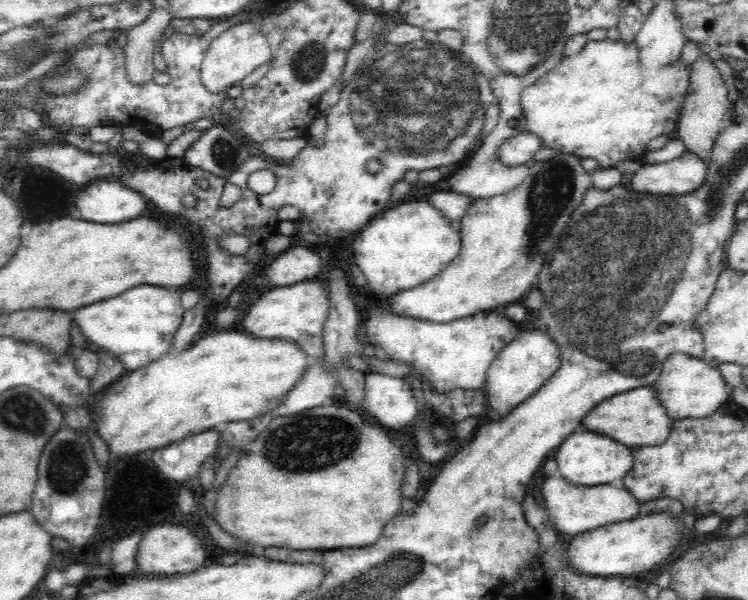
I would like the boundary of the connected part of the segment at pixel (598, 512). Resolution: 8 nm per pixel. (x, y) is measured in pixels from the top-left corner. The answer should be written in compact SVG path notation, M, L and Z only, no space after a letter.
M560 474L545 477L541 484L541 493L546 501L547 514L552 518L554 526L560 534L570 534L575 536L577 534L609 525L610 523L622 522L625 520L633 519L638 516L640 512L640 502L628 491L626 488L615 488L610 483L600 486L587 486L584 488L580 485L574 485Z

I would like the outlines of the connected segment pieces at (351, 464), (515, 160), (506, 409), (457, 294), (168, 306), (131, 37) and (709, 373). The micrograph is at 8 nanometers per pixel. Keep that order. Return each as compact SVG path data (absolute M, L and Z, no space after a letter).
M336 401L329 402L322 406L303 410L294 416L284 416L284 418L274 418L274 422L270 422L266 426L266 430L258 434L258 438L254 442L250 442L250 446L246 446L246 454L240 456L240 460L236 462L234 470L228 476L228 482L222 486L220 494L218 494L218 504L216 504L216 522L220 524L222 530L226 530L228 534L232 534L238 540L244 540L248 544L256 544L256 546L284 546L284 548L292 548L292 550L334 550L334 548L354 548L354 546L368 546L374 544L386 522L400 512L400 504L402 504L402 492L400 492L400 484L406 471L406 462L408 459L404 456L404 452L400 446L396 446L392 442L392 438L388 436L379 424L372 424L368 420L364 420L362 416L346 406L336 406Z
M524 131L508 138L506 142L502 142L500 148L498 148L498 157L505 165L520 166L534 158L534 154L542 147L540 137Z
M531 327L528 330L522 330L512 342L500 350L487 370L484 383L487 416L499 419L508 415L518 403L524 402L529 396L532 396L558 370L560 365L560 349L548 335L533 330Z
M558 152L553 158L537 162L534 166L528 168L529 174L524 179L524 182L515 186L512 190L508 190L508 192L504 192L504 194L497 194L490 198L481 198L473 201L468 207L466 214L464 214L459 222L460 252L458 252L458 256L453 258L450 264L445 266L434 278L414 286L413 289L408 289L389 296L388 303L386 303L387 307L394 314L411 316L412 318L429 320L430 322L444 323L458 320L458 318L472 316L472 314L482 311L501 310L505 305L511 302L520 302L521 298L536 285L538 274L540 270L542 270L542 266L545 265L544 260L546 260L546 254L552 250L552 246L554 246L554 242L560 238L564 226L567 226L573 210L576 209L577 206L580 206L584 193L592 186L591 175L580 165L581 159L580 156L576 156L575 154Z
M133 286L116 298L80 307L72 317L94 349L114 354L128 372L134 371L172 352L174 332L182 324L186 311L180 303L180 294L175 287Z
M166 7L154 8L142 24L127 30L124 69L131 84L154 82L155 67L152 62L154 48L156 42L162 38L162 34L171 26L173 18Z
M674 352L662 362L660 376L650 384L656 389L656 400L666 407L666 413L672 420L683 418L706 418L721 409L722 404L730 400L729 388L723 379L719 367L708 365L701 358L689 354Z

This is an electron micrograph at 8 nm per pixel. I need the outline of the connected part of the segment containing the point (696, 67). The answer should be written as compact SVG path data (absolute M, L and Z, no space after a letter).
M701 50L699 52L699 56L694 57L695 62L690 64L692 68L690 68L689 90L682 102L682 110L674 134L682 140L685 150L693 152L696 157L708 163L718 132L727 126L725 116L728 109L732 108L732 103L728 99L728 90L722 75L712 63L712 58Z

